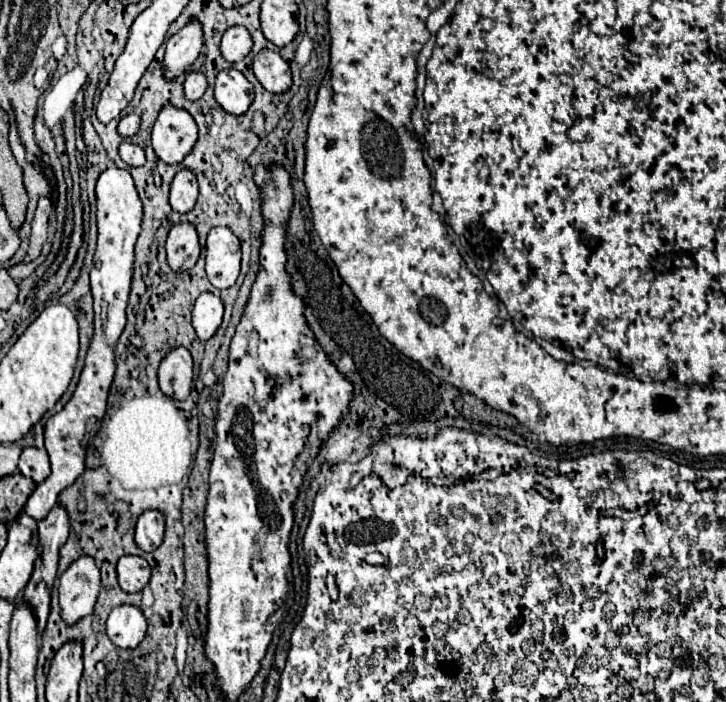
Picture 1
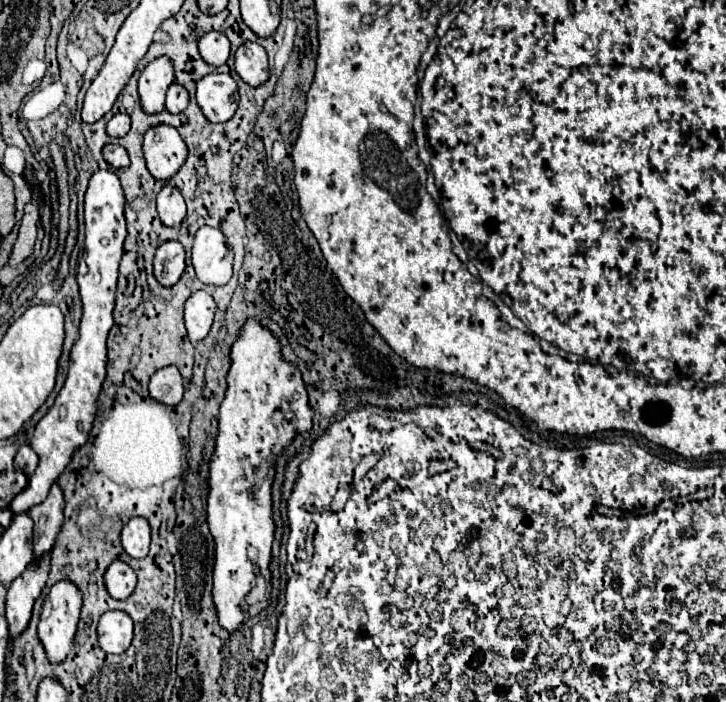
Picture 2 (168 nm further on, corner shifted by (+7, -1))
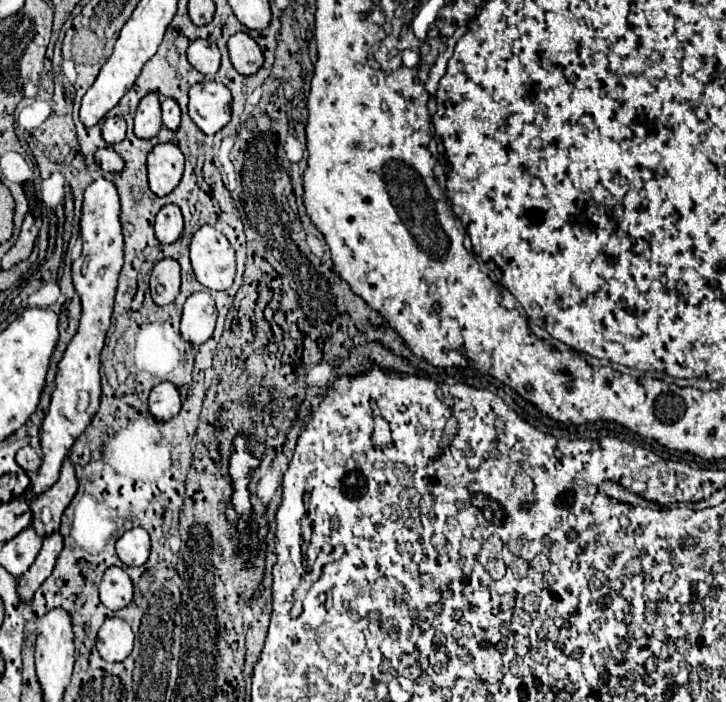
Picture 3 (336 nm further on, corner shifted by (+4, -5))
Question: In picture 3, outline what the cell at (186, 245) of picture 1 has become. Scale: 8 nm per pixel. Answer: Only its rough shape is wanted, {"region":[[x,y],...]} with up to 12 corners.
{"region":[[160,260],[150,278],[158,306],[172,304],[180,292],[180,266]]}

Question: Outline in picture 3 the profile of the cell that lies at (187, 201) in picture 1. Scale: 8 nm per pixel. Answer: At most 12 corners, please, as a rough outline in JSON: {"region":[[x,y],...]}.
{"region":[[174,204],[156,214],[154,230],[162,244],[180,240],[182,212]]}

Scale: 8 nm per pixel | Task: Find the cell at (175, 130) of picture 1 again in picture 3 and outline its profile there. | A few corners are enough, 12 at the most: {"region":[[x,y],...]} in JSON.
{"region":[[176,144],[148,154],[148,182],[156,196],[170,194],[184,172]]}

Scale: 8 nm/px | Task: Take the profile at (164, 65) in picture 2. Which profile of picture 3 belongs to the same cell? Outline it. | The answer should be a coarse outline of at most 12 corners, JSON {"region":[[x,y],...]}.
{"region":[[146,94],[134,116],[134,134],[154,138],[162,128],[160,102]]}

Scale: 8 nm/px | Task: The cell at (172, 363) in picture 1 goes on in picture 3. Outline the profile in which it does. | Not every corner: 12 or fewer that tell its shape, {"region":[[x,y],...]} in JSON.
{"region":[[174,384],[152,388],[148,410],[158,422],[180,412],[180,394]]}

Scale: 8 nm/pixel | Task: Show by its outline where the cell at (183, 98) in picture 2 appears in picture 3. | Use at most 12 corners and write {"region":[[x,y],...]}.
{"region":[[172,98],[162,102],[162,124],[172,132],[180,126],[180,108]]}

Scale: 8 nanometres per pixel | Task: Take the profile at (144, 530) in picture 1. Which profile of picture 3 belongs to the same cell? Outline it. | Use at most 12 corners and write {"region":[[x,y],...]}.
{"region":[[144,528],[124,532],[116,554],[126,566],[142,566],[150,556]]}

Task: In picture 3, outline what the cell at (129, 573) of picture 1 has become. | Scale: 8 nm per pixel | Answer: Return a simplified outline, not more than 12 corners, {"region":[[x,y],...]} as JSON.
{"region":[[118,566],[100,582],[100,602],[120,610],[132,600],[132,582]]}

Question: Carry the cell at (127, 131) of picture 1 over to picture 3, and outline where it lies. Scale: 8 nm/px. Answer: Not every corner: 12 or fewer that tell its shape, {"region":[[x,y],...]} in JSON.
{"region":[[106,118],[102,138],[116,144],[126,138],[126,122],[122,118]]}

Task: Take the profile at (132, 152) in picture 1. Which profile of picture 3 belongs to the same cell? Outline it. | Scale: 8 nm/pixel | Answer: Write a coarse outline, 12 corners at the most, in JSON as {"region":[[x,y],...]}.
{"region":[[108,146],[94,154],[104,172],[120,172],[124,160]]}

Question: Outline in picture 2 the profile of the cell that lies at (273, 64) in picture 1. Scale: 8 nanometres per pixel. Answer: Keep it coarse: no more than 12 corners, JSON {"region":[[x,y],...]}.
{"region":[[255,42],[235,52],[235,72],[249,86],[269,80],[265,48]]}

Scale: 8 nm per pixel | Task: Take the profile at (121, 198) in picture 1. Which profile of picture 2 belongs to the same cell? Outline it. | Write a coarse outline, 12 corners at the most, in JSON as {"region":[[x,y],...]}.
{"region":[[111,170],[85,192],[79,340],[11,502],[41,504],[91,432],[127,224]]}

